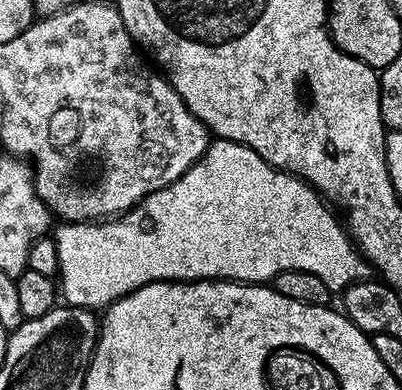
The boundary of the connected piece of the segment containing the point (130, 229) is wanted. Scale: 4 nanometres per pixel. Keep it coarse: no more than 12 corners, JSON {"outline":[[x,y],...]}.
{"outline":[[213,139],[119,218],[55,229],[58,292],[147,284],[334,294],[370,265],[304,180]]}

